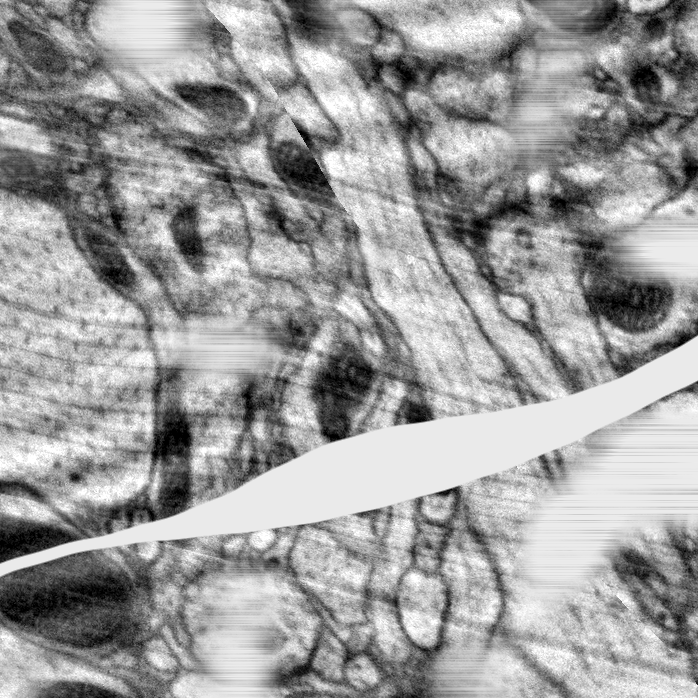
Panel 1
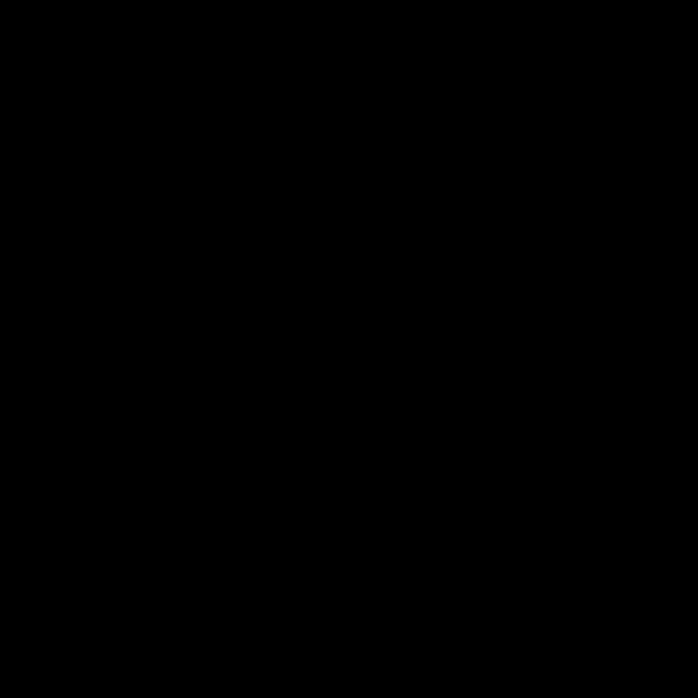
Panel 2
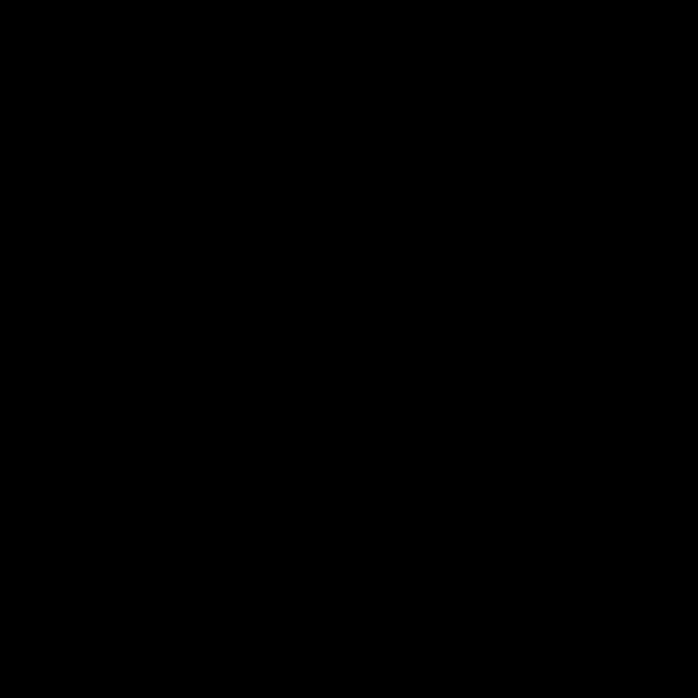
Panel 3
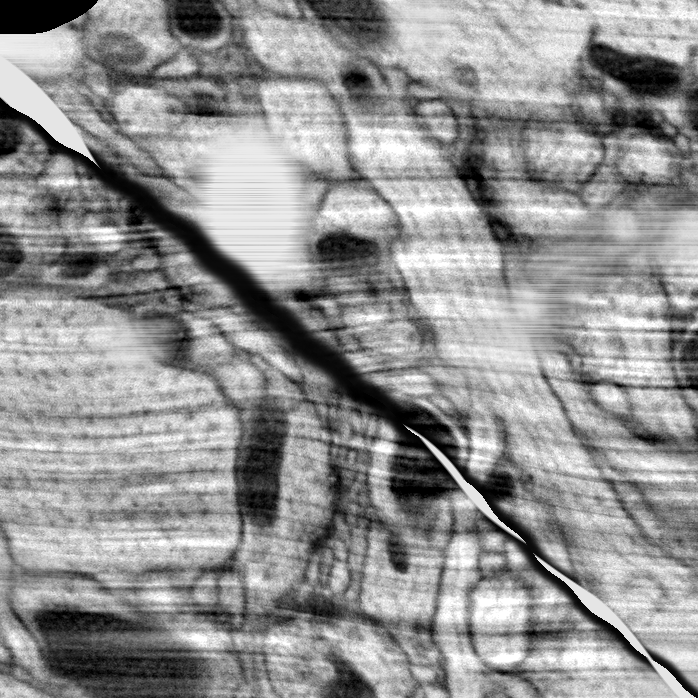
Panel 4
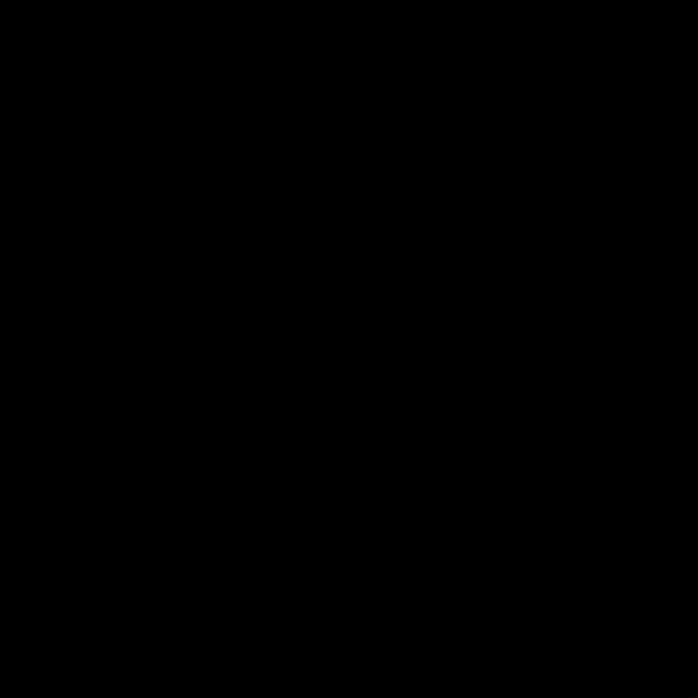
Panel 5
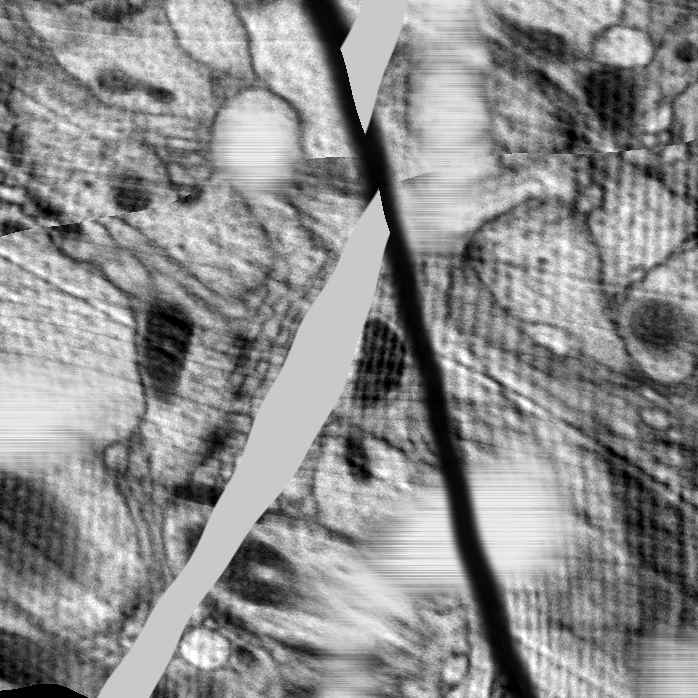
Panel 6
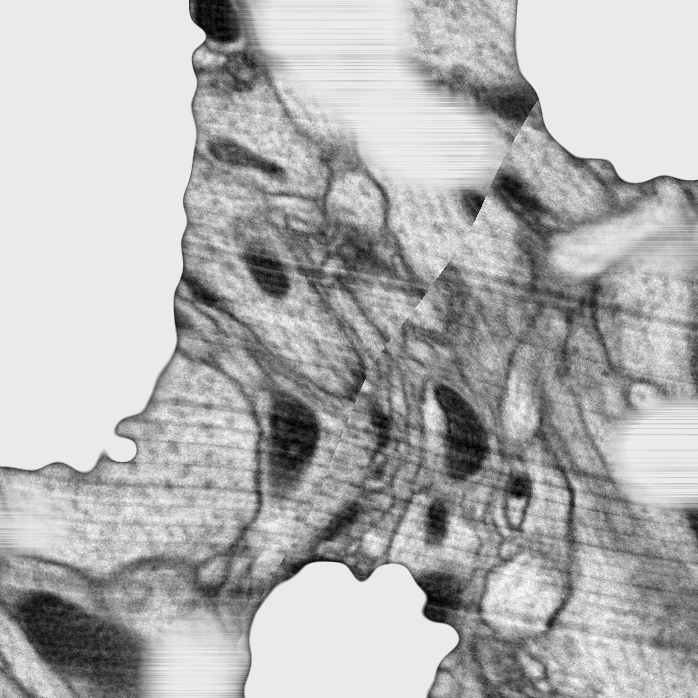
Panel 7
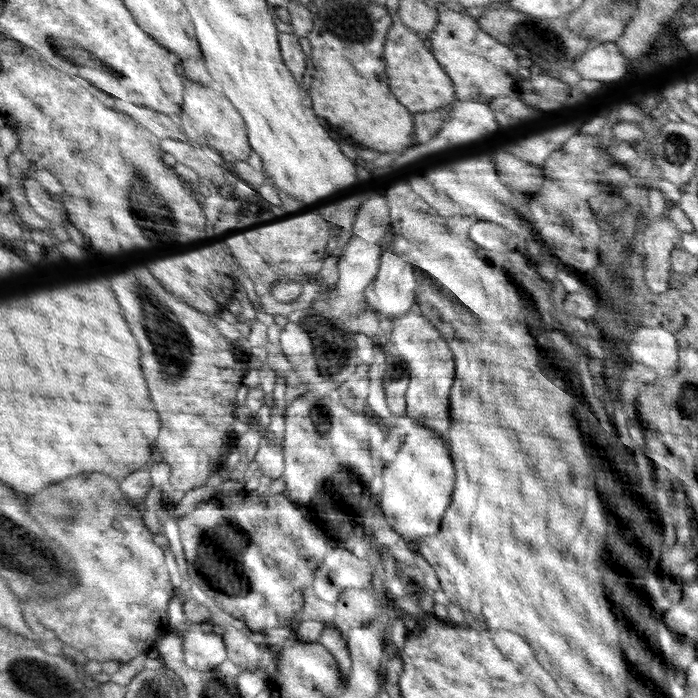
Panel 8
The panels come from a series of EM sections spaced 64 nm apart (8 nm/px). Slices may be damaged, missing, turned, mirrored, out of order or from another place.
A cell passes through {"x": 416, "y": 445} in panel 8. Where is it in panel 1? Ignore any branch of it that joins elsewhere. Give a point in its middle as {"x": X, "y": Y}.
{"x": 422, "y": 597}

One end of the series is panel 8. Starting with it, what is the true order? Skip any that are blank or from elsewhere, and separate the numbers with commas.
8, 7, 6, 4, 1

